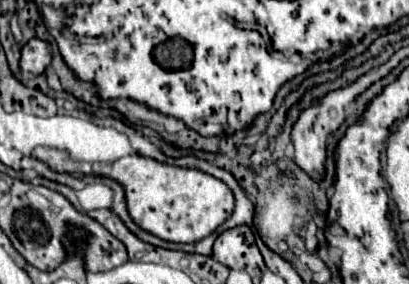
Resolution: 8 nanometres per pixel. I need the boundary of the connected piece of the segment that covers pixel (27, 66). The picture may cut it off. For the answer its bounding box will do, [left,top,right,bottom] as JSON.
[21,38,51,74]

